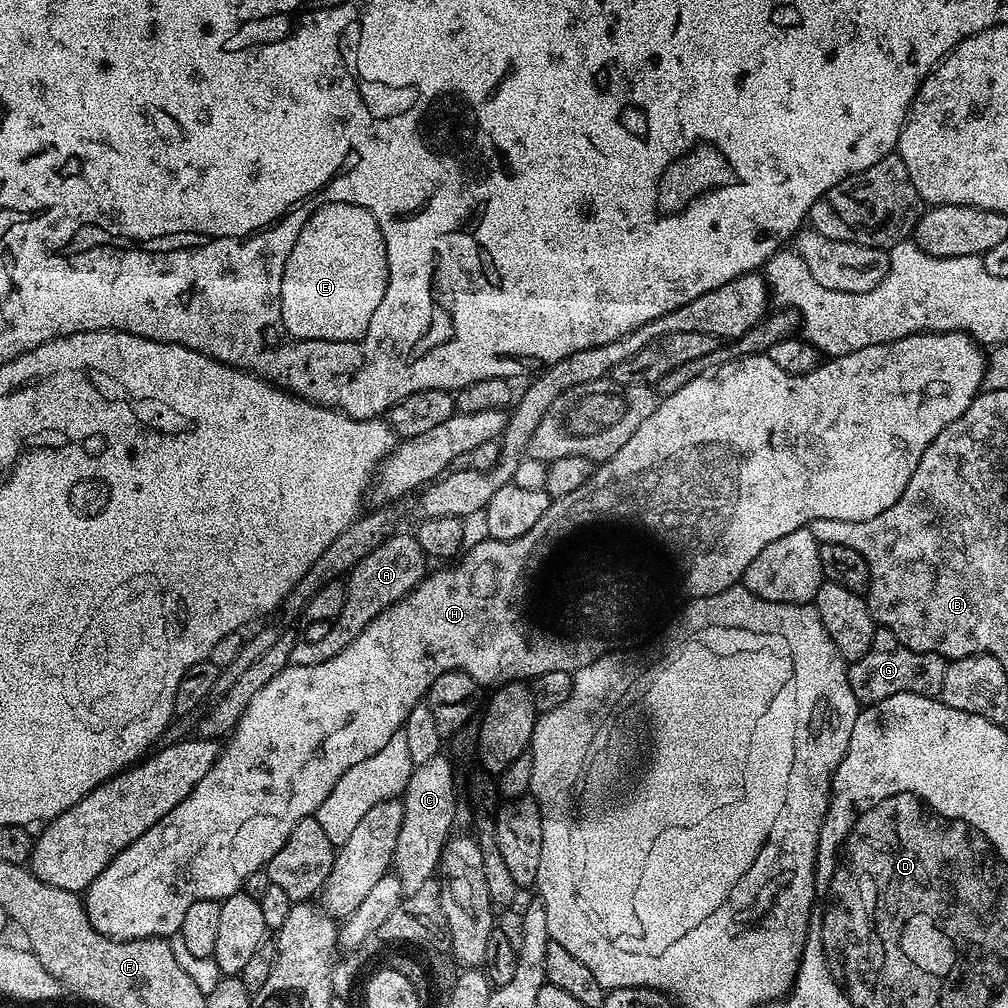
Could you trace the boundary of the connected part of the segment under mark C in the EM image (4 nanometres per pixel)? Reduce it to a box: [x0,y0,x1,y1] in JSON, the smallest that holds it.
[392,754,458,894]

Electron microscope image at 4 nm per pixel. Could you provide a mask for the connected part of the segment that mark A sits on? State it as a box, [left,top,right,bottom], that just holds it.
[288,534,426,666]

